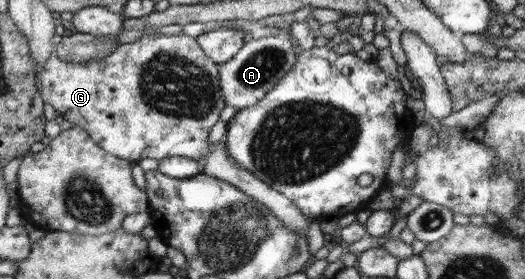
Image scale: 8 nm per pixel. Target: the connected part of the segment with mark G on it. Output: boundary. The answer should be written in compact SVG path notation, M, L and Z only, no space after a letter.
M159 31L149 34L143 34L141 39L119 44L112 51L107 59L95 60L85 64L75 64L75 62L61 61L54 52L47 63L39 68L36 75L40 78L40 90L45 104L51 104L59 112L60 121L64 125L77 125L86 129L90 137L108 153L113 156L122 157L123 160L132 160L137 163L143 158L154 158L155 160L169 159L174 157L190 158L196 161L203 161L204 156L210 152L211 142L209 141L209 131L212 126L217 124L219 114L225 108L226 99L222 95L221 74L218 72L218 65L207 57L203 52L197 38L186 35L181 32L178 35L165 35Z

